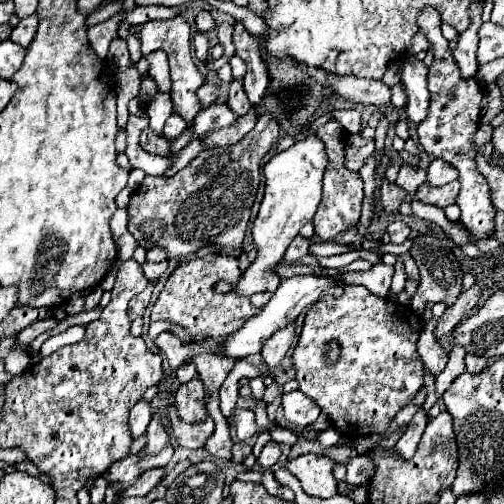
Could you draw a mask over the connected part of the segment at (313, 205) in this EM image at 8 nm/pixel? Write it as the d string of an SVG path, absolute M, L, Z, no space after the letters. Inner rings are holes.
M309 134L305 140L295 140L291 148L281 154L275 154L265 164L265 196L253 224L253 240L257 246L257 260L249 266L247 272L241 274L237 284L237 294L251 296L253 292L275 292L281 284L281 278L275 276L271 270L275 264L281 262L289 242L299 234L299 230L313 220L323 194L323 172L327 168L327 154L325 144L315 136Z

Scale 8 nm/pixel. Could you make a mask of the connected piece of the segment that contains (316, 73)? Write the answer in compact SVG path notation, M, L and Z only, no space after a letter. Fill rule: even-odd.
M309 70L309 76L317 78L321 86L331 86L339 96L373 106L385 106L391 102L391 88L381 80L365 80L351 76L331 76L323 70Z

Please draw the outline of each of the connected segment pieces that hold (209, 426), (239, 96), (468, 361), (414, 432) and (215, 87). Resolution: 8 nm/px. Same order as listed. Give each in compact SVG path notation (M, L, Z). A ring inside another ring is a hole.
M175 406L169 410L167 418L169 418L169 424L171 424L171 434L175 434L177 444L183 446L183 448L203 448L207 438L213 434L213 428L215 428L211 418L207 422L197 424L197 426L189 426L189 424L181 422L177 418L177 408Z
M233 80L231 82L231 88L229 88L229 108L233 110L233 114L235 114L235 118L241 118L241 116L245 116L249 110L251 110L251 106L249 106L249 100L245 98L245 92L243 92L243 84L239 82L239 80Z
M467 354L465 356L465 368L467 368L469 374L479 374L485 366L487 366L487 358L473 356L473 354Z
M419 410L417 416L413 416L413 420L409 422L409 428L407 432L401 436L401 440L395 444L395 450L403 456L403 458L413 458L415 450L417 450L417 444L423 436L423 430L425 430L425 424L427 424L427 418L425 418L425 410Z
M205 82L205 84L197 90L197 94L199 94L199 98L201 98L203 108L207 108L209 104L213 104L213 102L219 98L219 84Z

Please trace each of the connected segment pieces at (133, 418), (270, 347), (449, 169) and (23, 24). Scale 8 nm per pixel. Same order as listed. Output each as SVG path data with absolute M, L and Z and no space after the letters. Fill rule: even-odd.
M139 400L131 408L131 416L129 416L129 426L131 426L133 438L139 438L147 430L149 422L151 422L151 404L147 400Z
M295 320L289 322L285 328L279 328L277 332L271 334L271 338L265 340L261 356L263 356L265 364L269 366L269 370L273 370L281 364L283 356L287 354L287 350L293 344L293 338L295 338Z
M435 158L427 168L427 180L433 186L443 186L447 182L453 182L455 178L457 178L457 170L441 158Z
M35 14L21 18L21 22L19 22L19 24L13 28L13 32L11 32L11 40L13 40L15 44L27 48L29 42L33 40L35 32L37 32L37 22L39 22L39 18L37 18Z

